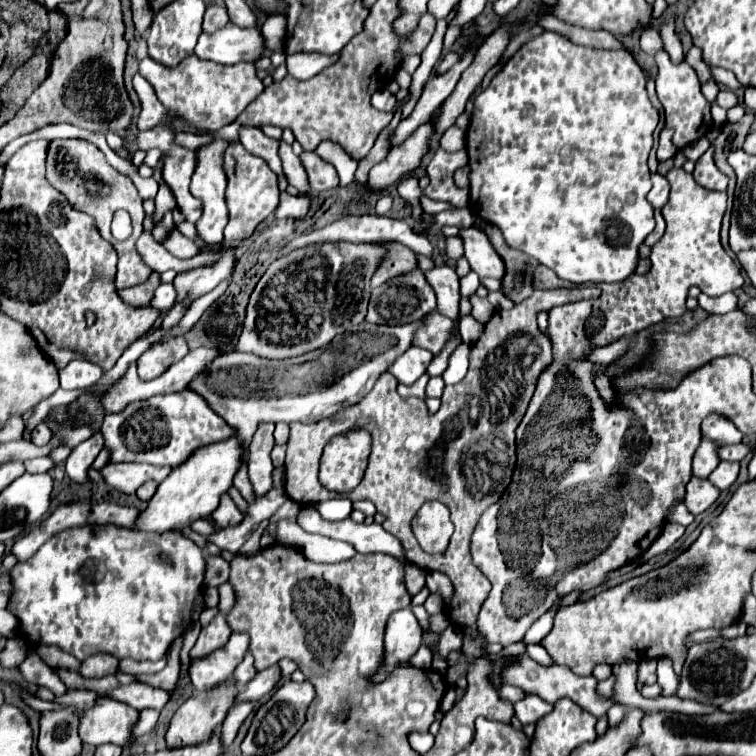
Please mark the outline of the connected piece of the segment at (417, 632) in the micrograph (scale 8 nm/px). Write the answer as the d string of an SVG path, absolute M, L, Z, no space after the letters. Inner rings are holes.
M411 608L393 612L387 622L387 632L385 632L383 664L379 666L377 674L371 676L369 680L373 684L383 682L383 678L387 678L401 662L409 662L415 650L419 650L419 646L421 646L421 628Z

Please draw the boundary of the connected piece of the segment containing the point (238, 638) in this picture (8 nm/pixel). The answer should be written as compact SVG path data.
M233 632L227 644L215 650L215 654L207 654L207 658L193 658L189 662L189 678L193 686L197 690L207 690L231 678L233 670L243 660L247 648L249 648L249 634Z

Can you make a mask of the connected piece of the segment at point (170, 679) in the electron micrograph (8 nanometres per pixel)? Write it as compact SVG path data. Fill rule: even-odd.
M177 638L171 644L171 650L167 652L167 666L161 672L157 672L157 674L139 674L137 680L143 682L143 684L161 688L167 694L171 694L175 690L177 680L179 680L179 668L181 668L181 664L179 664L179 650L181 650L181 644L183 644L183 638Z

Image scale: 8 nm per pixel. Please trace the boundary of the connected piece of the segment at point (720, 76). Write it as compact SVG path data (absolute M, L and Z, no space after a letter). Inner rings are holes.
M713 68L713 76L715 76L715 82L723 84L725 88L729 88L729 90L733 90L733 92L741 88L741 84L737 82L737 78L735 78L731 72L727 72L727 70L719 70L719 68Z

